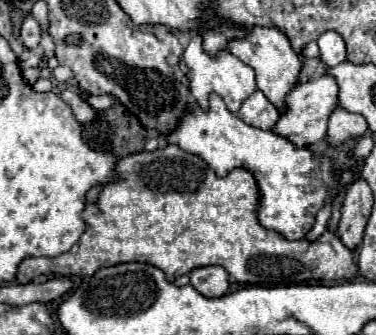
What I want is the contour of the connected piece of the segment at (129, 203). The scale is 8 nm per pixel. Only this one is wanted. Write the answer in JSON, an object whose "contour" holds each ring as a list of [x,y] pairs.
{"contour":[[[167,144],[163,148],[157,148],[155,152],[137,152],[137,154],[129,154],[125,158],[121,158],[117,162],[117,174],[119,174],[119,180],[117,182],[111,182],[111,184],[105,184],[101,188],[101,194],[99,194],[99,202],[95,206],[87,204],[85,212],[83,212],[83,218],[87,222],[87,226],[93,230],[93,234],[81,234],[79,242],[65,254],[57,256],[57,258],[25,258],[19,266],[19,272],[17,272],[17,280],[21,284],[27,284],[31,282],[35,276],[39,274],[61,274],[61,276],[93,276],[99,268],[105,268],[105,266],[115,266],[115,264],[123,264],[123,262],[145,262],[145,264],[151,264],[159,270],[165,272],[165,278],[169,282],[173,282],[177,276],[183,276],[183,274],[189,274],[193,268],[201,268],[201,266],[209,266],[209,264],[219,264],[223,266],[227,272],[229,272],[229,280],[233,284],[253,284],[253,286],[295,286],[295,284],[307,284],[307,282],[341,282],[341,280],[351,280],[359,274],[359,266],[355,262],[355,250],[347,248],[339,234],[337,232],[331,232],[331,230],[325,230],[321,238],[309,242],[309,240],[287,240],[283,238],[279,232],[275,230],[267,230],[265,226],[259,224],[259,218],[257,218],[257,210],[259,210],[259,186],[257,186],[257,180],[255,176],[245,170],[245,168],[235,168],[231,170],[227,176],[219,178],[199,156],[193,156],[193,154],[187,154],[183,152],[179,146],[173,146],[173,144]]]}

